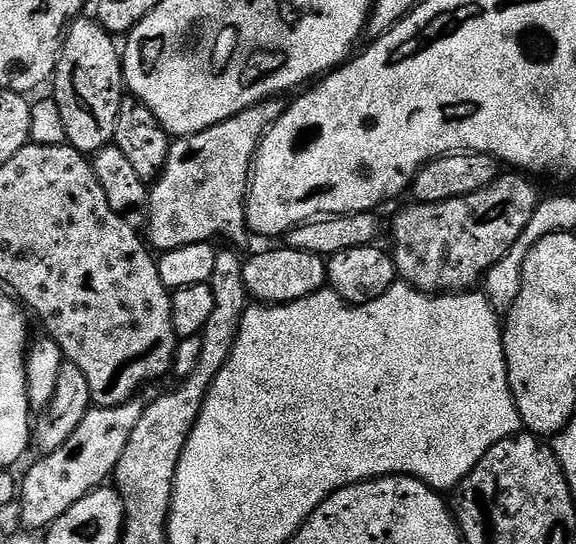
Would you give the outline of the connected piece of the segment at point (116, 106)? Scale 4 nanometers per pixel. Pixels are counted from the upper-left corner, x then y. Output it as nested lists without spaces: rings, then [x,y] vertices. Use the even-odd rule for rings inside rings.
[[[80,17],[67,29],[67,37],[63,41],[63,54],[59,57],[59,63],[55,67],[53,84],[55,91],[53,97],[59,103],[61,115],[65,117],[67,129],[67,143],[75,147],[84,155],[91,157],[95,152],[112,146],[117,133],[117,121],[123,108],[125,98],[125,84],[123,81],[123,57],[121,47],[116,36],[106,31],[98,21],[98,18]]]

